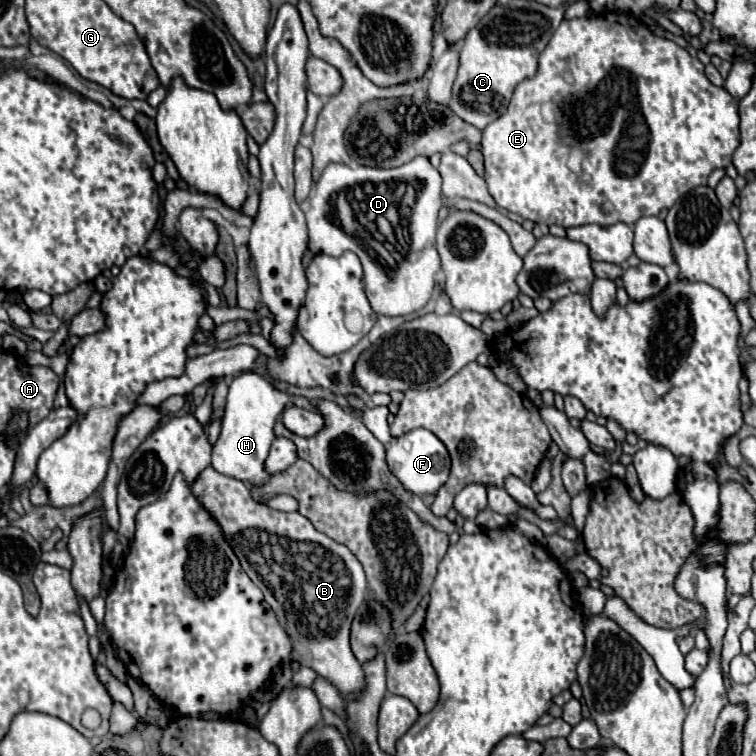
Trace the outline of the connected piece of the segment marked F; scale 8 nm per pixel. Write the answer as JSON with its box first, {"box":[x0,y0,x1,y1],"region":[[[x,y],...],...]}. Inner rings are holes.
{"box":[386,429,450,495],"region":[[[414,429],[402,437],[394,437],[386,447],[386,459],[390,471],[402,481],[402,485],[416,495],[434,495],[446,483],[450,475],[450,453],[446,445],[428,429]]]}

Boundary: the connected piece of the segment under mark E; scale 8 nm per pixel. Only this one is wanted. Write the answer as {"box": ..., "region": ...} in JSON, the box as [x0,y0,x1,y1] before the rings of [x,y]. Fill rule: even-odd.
{"box":[482,13,740,229],"region":[[[600,13],[600,15],[592,15],[592,17],[578,17],[578,19],[564,19],[560,23],[560,27],[556,29],[556,33],[552,35],[550,43],[546,45],[546,49],[540,53],[540,65],[538,65],[538,73],[526,81],[522,81],[516,91],[514,97],[506,109],[504,115],[500,115],[494,123],[490,123],[484,133],[482,133],[482,155],[484,155],[484,165],[486,165],[486,183],[490,189],[490,195],[494,197],[494,201],[508,209],[510,213],[516,213],[524,219],[530,219],[534,223],[546,223],[546,225],[560,225],[564,229],[570,227],[578,227],[578,225],[586,225],[586,223],[596,223],[596,225],[610,225],[610,223],[628,223],[634,225],[640,217],[644,215],[658,215],[660,209],[670,209],[676,199],[684,193],[688,193],[694,187],[706,185],[708,175],[714,169],[726,169],[732,163],[732,155],[736,151],[736,147],[740,145],[740,117],[738,117],[738,101],[724,89],[724,87],[716,87],[708,81],[706,73],[704,73],[704,65],[696,59],[690,57],[686,49],[682,49],[680,45],[676,45],[674,41],[666,39],[666,37],[658,37],[654,35],[648,25],[644,25],[638,17],[630,15],[630,13]],[[542,105],[554,105],[556,111],[556,123],[546,123],[542,117]],[[562,163],[568,165],[568,169],[578,175],[578,181],[586,183],[586,187],[578,187],[578,199],[574,199],[574,203],[578,203],[578,211],[574,211],[574,215],[570,215],[570,211],[566,211],[566,195],[562,195],[562,175],[566,175],[566,167],[562,167]],[[652,183],[654,185],[654,193],[646,195],[644,193],[644,185]]]}

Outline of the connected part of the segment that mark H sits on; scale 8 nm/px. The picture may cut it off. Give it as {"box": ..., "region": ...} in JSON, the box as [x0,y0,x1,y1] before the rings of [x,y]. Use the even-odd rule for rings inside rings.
{"box":[212,371,314,485],"region":[[[242,371],[234,375],[228,387],[226,407],[222,417],[222,431],[212,451],[212,467],[222,475],[240,479],[244,483],[252,483],[252,485],[268,483],[272,479],[272,473],[266,471],[264,463],[270,451],[270,443],[276,437],[274,423],[282,415],[286,405],[314,409],[310,407],[310,403],[306,403],[306,397],[290,395],[276,389],[274,383],[270,383],[266,377],[262,377],[256,371]]]}

